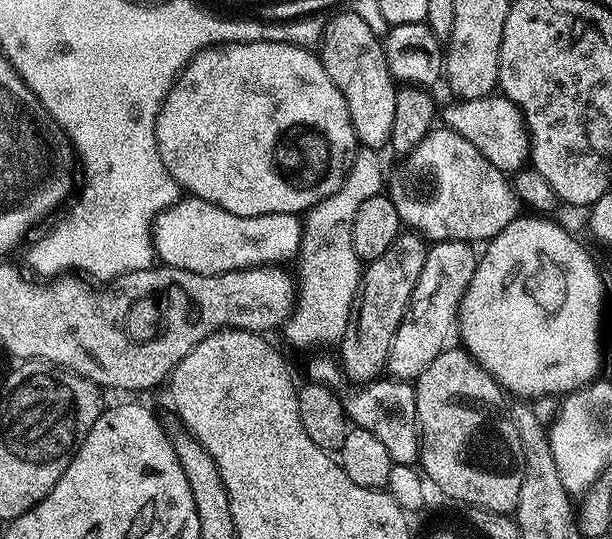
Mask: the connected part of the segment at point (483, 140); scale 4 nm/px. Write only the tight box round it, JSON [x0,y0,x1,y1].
[445,94,530,174]

